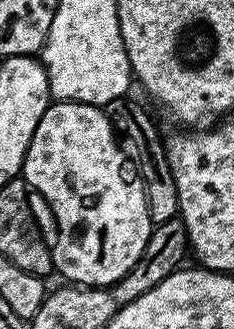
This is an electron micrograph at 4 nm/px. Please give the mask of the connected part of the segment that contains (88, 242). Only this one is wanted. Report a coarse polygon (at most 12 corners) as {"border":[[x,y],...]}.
{"border":[[48,105],[21,177],[54,272],[116,285],[153,228],[100,106]]}

